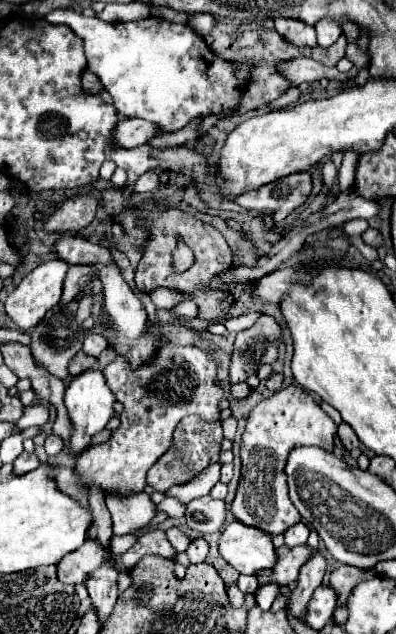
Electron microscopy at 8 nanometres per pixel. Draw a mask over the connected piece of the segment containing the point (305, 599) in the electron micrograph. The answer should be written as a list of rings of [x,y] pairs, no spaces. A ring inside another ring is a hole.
[[[314,552],[312,558],[300,568],[300,574],[298,574],[298,580],[296,580],[298,586],[292,592],[292,598],[290,598],[290,604],[288,604],[290,614],[294,614],[296,618],[304,616],[306,604],[310,602],[314,590],[322,584],[324,570],[326,570],[326,556],[322,552]]]

